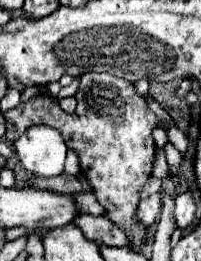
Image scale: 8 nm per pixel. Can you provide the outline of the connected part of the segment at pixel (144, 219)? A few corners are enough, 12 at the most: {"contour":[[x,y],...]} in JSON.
{"contour":[[153,193],[139,205],[139,221],[151,227],[157,221],[162,194]]}

